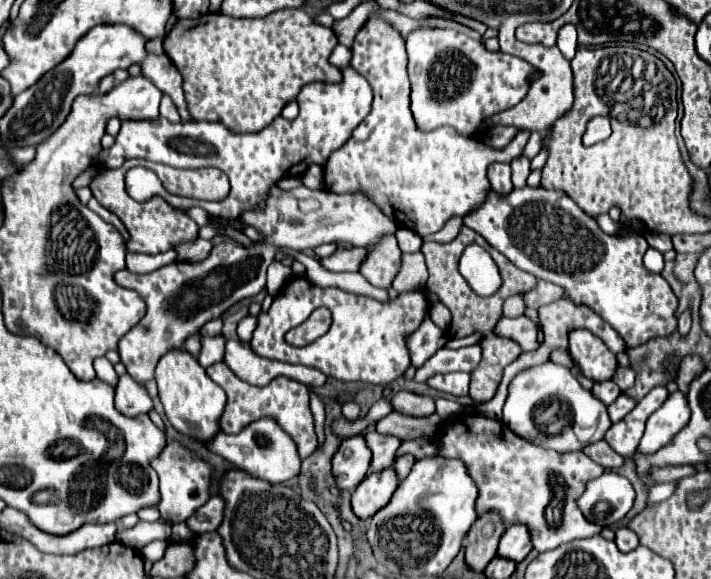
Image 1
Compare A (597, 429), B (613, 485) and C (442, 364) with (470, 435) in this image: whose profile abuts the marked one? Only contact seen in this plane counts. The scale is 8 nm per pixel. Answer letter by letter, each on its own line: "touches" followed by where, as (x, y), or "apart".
A: touches (535, 443)
B: touches (579, 507)
C: apart

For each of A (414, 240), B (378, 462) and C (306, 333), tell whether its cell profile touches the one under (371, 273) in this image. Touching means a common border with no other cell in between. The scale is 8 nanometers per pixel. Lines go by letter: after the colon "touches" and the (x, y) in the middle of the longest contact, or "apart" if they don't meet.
A: touches (397, 243)
B: apart
C: apart

